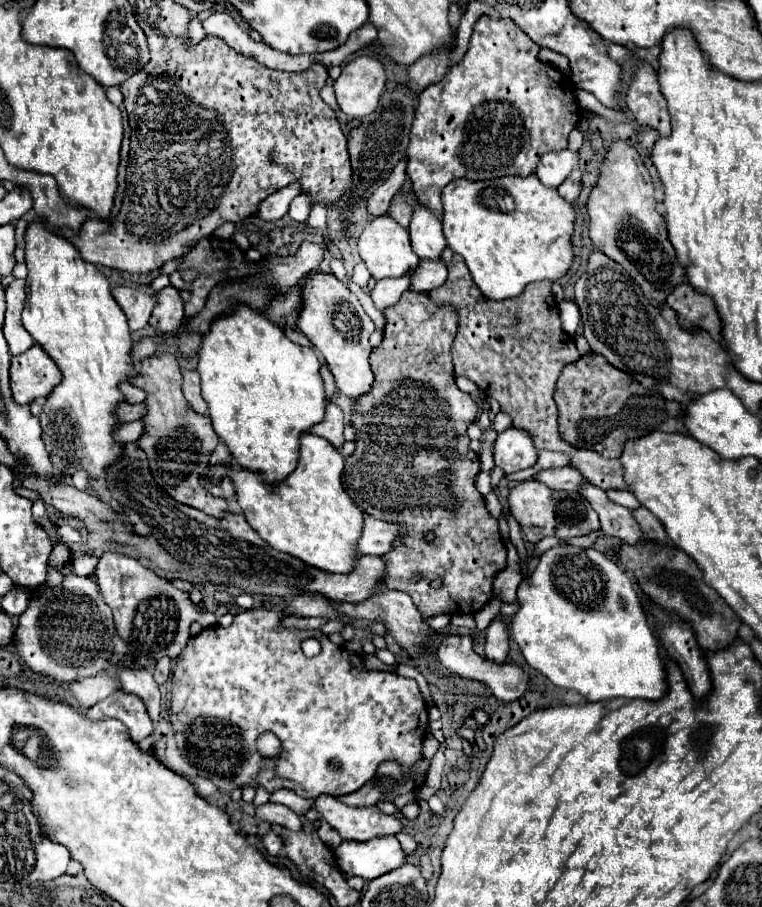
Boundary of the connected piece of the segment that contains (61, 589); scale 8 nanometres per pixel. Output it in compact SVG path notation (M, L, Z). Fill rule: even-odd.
M40 522L52 540L52 554L48 566L64 574L60 586L40 594L30 596L26 610L18 618L18 628L14 636L14 646L20 660L36 674L50 676L58 682L76 682L80 678L96 676L106 668L110 656L114 654L112 638L116 636L112 612L104 602L98 584L92 578L80 578L72 572L70 548L60 540L54 522Z

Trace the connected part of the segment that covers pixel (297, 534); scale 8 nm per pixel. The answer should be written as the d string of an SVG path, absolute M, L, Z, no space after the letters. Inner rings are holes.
M310 432L300 438L298 468L270 492L256 472L234 472L238 504L248 524L278 552L330 572L348 574L358 564L356 542L364 528L364 512L342 488L342 454L328 440Z

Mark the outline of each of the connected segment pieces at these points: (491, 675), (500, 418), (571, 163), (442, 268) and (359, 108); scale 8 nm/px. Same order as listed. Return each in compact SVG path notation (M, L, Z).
M452 634L448 638L442 640L442 644L434 650L434 658L452 674L460 676L460 678L468 678L468 680L478 680L478 682L484 682L498 700L504 700L504 702L514 702L518 698L522 698L522 694L528 690L530 686L530 676L528 672L522 670L522 666L516 666L516 664L492 664L490 660L484 660L480 658L474 650L472 650L472 644L470 644L470 636L464 634L464 636L458 636L458 634Z
M498 412L494 416L494 420L492 420L492 426L494 426L496 432L504 432L504 430L508 430L512 426L512 418L508 414L504 414L504 412Z
M568 148L560 152L548 152L540 158L536 176L540 178L540 182L544 182L544 186L558 188L576 168L576 164L578 164L578 152L572 152Z
M442 258L436 260L422 260L416 268L416 272L412 274L410 280L410 290L424 294L430 292L434 288L440 288L446 282L446 264L442 262Z
M360 56L342 68L340 78L334 82L334 92L340 110L346 116L362 118L376 110L384 90L386 72L380 60Z

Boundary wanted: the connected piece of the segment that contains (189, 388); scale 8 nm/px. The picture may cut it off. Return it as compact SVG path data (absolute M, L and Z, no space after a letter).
M184 372L182 392L184 392L184 398L190 402L190 406L198 414L208 414L208 404L204 402L204 398L200 394L200 376L198 376L198 372Z

